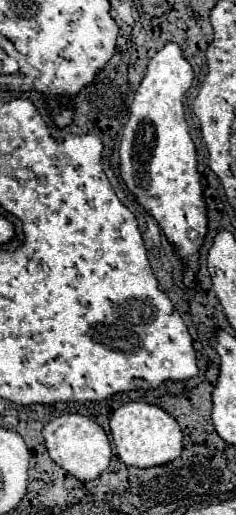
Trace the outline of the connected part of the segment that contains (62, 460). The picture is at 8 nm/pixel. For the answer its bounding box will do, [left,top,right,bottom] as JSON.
[43,413,111,481]

